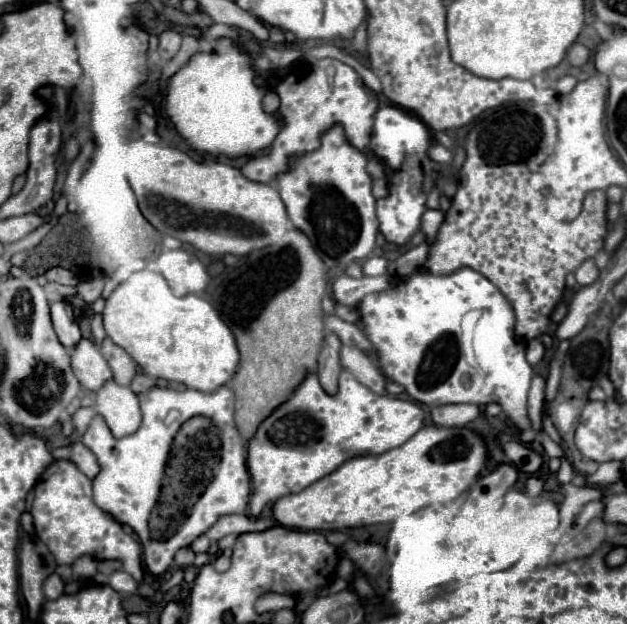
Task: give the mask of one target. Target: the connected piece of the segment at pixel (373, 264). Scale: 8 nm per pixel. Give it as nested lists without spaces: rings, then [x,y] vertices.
[[[368,258],[368,260],[364,260],[362,268],[364,268],[364,274],[366,274],[366,276],[368,276],[370,272],[384,274],[384,272],[386,272],[386,260],[384,260],[384,258]]]

